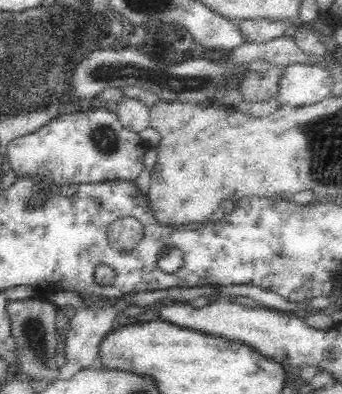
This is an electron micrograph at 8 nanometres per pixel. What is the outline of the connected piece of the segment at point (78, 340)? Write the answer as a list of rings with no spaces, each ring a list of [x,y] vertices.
[[[60,291],[55,292],[55,294],[48,294],[46,298],[57,307],[70,306],[75,309],[75,315],[68,322],[68,330],[65,335],[65,364],[67,364],[67,362],[77,362],[80,365],[80,369],[97,364],[102,339],[119,324],[118,320],[120,320],[120,318],[118,318],[118,316],[121,315],[114,303],[111,302],[100,309],[93,309],[84,303],[85,300],[82,296],[70,291]]]

